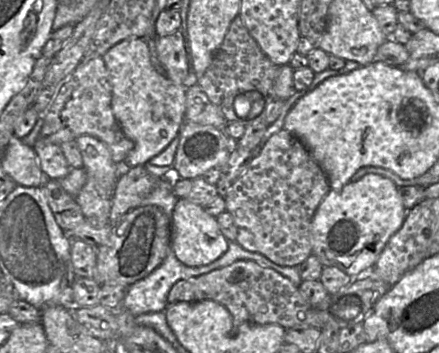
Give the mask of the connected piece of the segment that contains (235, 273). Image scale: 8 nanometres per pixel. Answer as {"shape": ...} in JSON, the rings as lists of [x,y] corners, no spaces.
{"shape":[[[240,260],[207,274],[179,280],[170,289],[167,302],[170,305],[181,301],[214,300],[228,309],[236,324],[278,324],[285,330],[308,327],[322,330],[325,326],[342,329],[363,323],[370,309],[390,288],[387,283],[370,277],[352,280],[348,286],[328,296],[322,304],[313,306],[299,287],[281,273],[254,261]]]}

